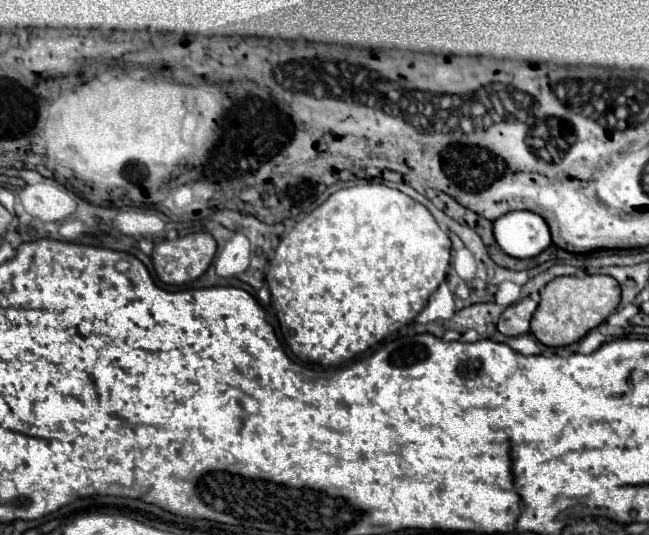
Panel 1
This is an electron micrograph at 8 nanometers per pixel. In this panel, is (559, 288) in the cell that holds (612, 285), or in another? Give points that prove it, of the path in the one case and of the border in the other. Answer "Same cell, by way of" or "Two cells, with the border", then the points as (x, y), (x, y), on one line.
Same cell, by way of (586, 294)

